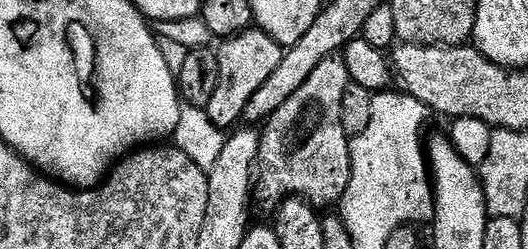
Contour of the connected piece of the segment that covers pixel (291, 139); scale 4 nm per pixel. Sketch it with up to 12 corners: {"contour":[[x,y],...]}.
{"contour":[[346,59],[320,60],[258,140],[256,198],[341,203]]}

